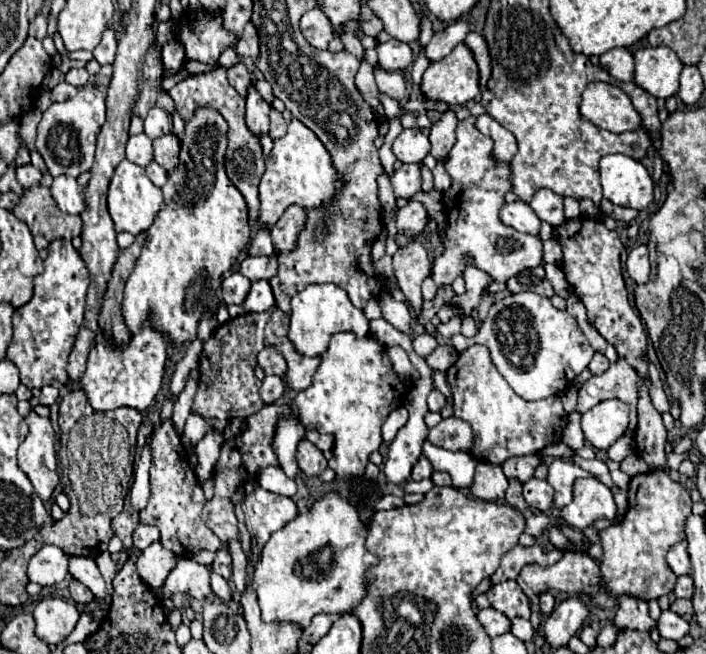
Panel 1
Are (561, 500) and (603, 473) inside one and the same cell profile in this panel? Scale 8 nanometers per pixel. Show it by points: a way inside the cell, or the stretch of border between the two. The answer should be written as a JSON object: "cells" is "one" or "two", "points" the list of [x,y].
{"cells":"two","points":[[570,459],[571,461],[573,461],[573,463],[575,463],[575,465],[578,465],[579,467],[581,467],[581,469],[588,471],[593,477]]}

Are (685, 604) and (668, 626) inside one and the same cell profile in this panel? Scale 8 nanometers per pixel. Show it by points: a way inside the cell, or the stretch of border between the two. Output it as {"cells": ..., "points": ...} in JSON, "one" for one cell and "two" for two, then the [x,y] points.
{"cells":"two","points":[[670,610],[674,611],[677,615],[683,617],[685,621],[689,622]]}

